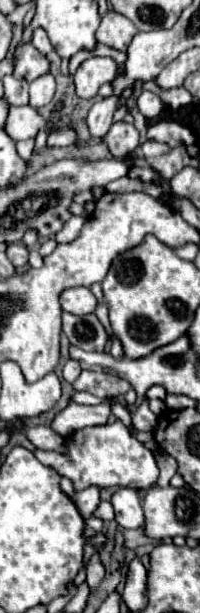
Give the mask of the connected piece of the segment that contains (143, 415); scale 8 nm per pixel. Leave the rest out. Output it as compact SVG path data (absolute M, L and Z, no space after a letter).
M144 398L144 402L136 410L130 410L130 418L136 430L142 430L142 432L152 432L158 426L158 416L150 410L148 398Z

